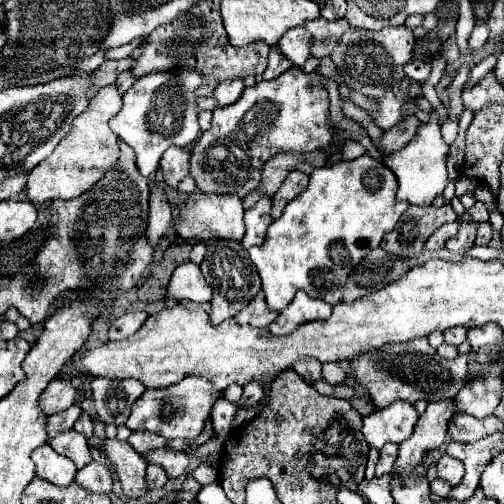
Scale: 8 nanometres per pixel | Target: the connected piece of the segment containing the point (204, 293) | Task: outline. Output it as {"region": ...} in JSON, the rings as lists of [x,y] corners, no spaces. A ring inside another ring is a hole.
{"region":[[[186,262],[180,264],[166,286],[166,298],[174,300],[192,300],[192,302],[210,302],[212,300],[212,288],[206,284],[200,266]]]}

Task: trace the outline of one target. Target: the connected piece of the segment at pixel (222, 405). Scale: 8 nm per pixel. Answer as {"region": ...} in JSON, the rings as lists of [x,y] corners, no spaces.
{"region":[[[220,398],[220,402],[214,404],[214,408],[212,408],[212,424],[214,424],[216,434],[228,434],[232,430],[236,410],[238,408],[232,402],[228,402],[226,398]]]}

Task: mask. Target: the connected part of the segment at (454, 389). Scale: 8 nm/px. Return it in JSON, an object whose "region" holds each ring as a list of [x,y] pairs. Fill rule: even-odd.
{"region":[[[416,338],[414,342],[388,344],[384,350],[360,354],[360,358],[354,358],[350,364],[356,372],[356,380],[368,388],[372,402],[378,408],[384,408],[398,400],[410,404],[416,404],[418,400],[454,400],[454,396],[460,392],[460,386],[468,382],[468,362],[480,362],[480,366],[488,366],[488,350],[476,350],[476,354],[468,352],[454,360],[446,360],[438,356],[426,338]]]}

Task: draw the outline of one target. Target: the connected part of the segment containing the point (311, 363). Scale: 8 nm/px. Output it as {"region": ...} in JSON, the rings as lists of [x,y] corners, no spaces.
{"region":[[[304,360],[304,362],[296,362],[294,370],[300,374],[300,378],[304,378],[308,384],[314,384],[316,380],[322,380],[322,364],[316,360]]]}

